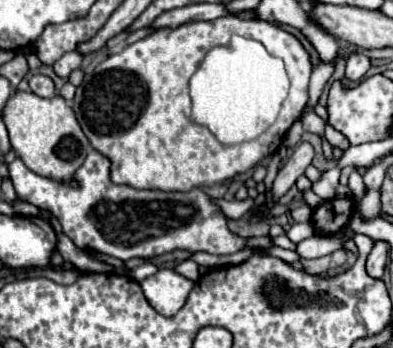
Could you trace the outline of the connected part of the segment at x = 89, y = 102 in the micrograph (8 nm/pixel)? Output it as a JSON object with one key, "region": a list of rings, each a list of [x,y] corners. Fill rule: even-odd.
{"region":[[[223,16],[211,22],[189,22],[173,30],[157,30],[125,46],[119,54],[111,54],[91,74],[85,74],[83,84],[77,88],[73,110],[93,148],[111,160],[111,180],[115,184],[151,190],[191,190],[225,182],[275,154],[307,106],[311,72],[311,56],[291,32],[257,18]],[[233,34],[255,38],[273,56],[279,56],[287,68],[289,90],[279,118],[263,136],[225,146],[205,126],[191,122],[189,80],[203,62],[203,56],[211,48],[227,44]]]}

